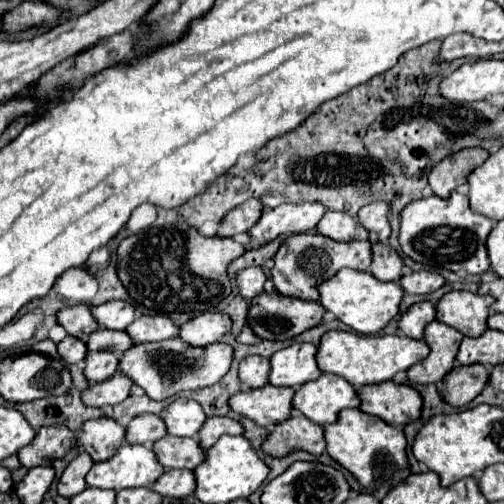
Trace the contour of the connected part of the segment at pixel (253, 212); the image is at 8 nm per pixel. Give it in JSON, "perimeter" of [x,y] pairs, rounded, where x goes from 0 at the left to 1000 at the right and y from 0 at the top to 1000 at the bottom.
{"perimeter":[[[492,395],[444,427],[429,466],[460,470],[468,462],[488,462],[492,450],[500,450],[500,442],[508,442],[508,435],[516,435],[516,427],[520,427],[516,403],[508,403],[508,395]]]}

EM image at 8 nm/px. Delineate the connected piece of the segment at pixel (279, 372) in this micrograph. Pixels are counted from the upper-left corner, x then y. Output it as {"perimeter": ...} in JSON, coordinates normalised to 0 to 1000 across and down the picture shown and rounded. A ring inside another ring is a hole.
{"perimeter":[[[579,681],[536,708],[536,764],[587,772],[631,744],[639,740],[627,728],[627,685],[619,681]]]}

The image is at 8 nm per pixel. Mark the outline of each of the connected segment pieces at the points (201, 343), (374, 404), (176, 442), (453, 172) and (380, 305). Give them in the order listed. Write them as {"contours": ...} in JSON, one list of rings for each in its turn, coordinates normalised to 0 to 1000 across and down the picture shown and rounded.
{"contours":[[[[401,621],[357,645],[353,673],[373,688],[409,688],[437,677],[460,649],[456,629],[440,621]]],[[[762,756],[746,764],[722,764],[706,780],[714,788],[714,815],[746,823],[786,847],[825,835],[837,819],[837,788],[813,764]]],[[[329,863],[306,879],[306,899],[313,919],[333,931],[389,931],[405,915],[405,895],[389,871],[349,871]]],[[[921,296],[905,308],[877,315],[849,347],[849,363],[861,387],[889,395],[893,383],[925,363],[925,351],[952,327],[968,304],[960,296]]],[[[683,534],[683,538],[671,538],[663,550],[647,554],[643,562],[635,562],[631,581],[635,581],[631,601],[647,617],[663,621],[667,633],[675,633],[683,645],[690,645],[714,665],[742,665],[758,649],[766,649],[778,629],[790,625],[790,605],[798,597],[802,577],[786,562],[754,562],[734,542]]]]}

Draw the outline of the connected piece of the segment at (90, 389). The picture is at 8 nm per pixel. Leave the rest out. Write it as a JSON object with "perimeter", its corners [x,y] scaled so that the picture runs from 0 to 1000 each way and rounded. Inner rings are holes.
{"perimeter":[[[226,744],[198,760],[179,760],[163,776],[163,800],[171,808],[206,808],[206,804],[234,804],[258,784],[262,756],[246,752],[246,744]]]}

